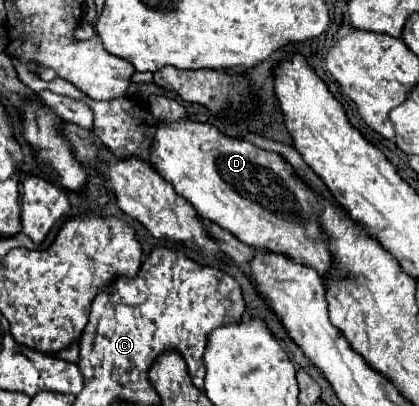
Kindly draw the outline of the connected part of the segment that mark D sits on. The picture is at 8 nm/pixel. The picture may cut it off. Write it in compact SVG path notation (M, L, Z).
M181 118L177 122L157 120L151 136L151 164L153 168L181 194L185 200L193 204L201 218L207 218L221 228L235 234L241 242L253 248L267 248L273 252L283 252L291 256L295 262L313 266L321 276L333 276L333 260L327 248L327 238L317 224L317 214L321 206L315 194L303 186L293 176L291 166L275 152L267 152L251 142L241 138L225 136L217 126L209 122L199 122L191 118Z

